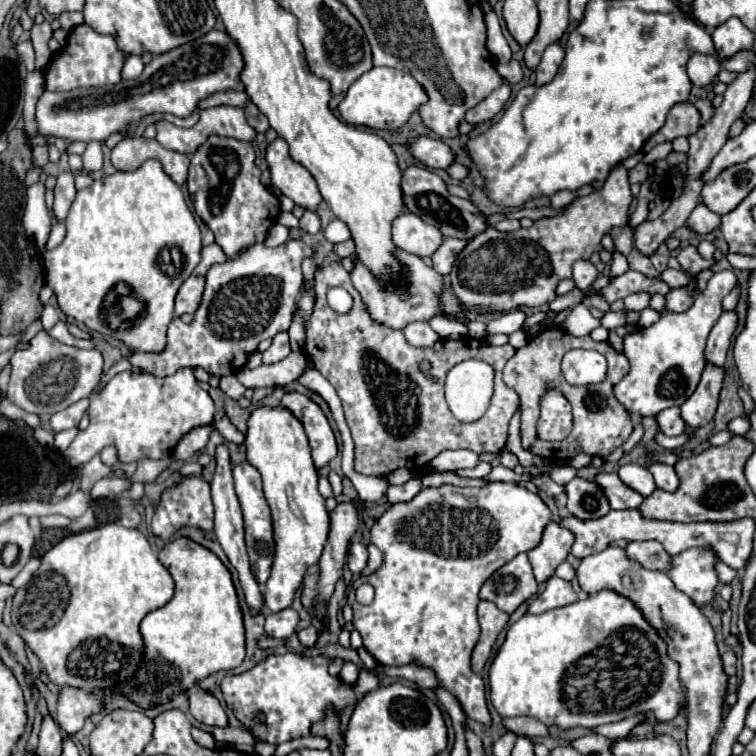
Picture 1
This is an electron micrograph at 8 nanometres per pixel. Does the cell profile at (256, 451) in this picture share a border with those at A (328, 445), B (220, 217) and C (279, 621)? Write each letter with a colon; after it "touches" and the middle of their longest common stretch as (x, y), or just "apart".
A: touches (304, 431)
B: apart
C: touches (278, 611)

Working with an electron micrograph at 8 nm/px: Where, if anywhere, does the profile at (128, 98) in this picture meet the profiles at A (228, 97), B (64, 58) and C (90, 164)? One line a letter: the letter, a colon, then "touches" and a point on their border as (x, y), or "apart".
A: touches (219, 92)
B: touches (81, 87)
C: touches (95, 140)

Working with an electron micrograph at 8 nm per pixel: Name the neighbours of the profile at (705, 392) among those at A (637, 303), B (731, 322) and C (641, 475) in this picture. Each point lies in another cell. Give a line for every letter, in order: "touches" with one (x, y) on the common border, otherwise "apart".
A: apart
B: touches (715, 364)
C: apart

